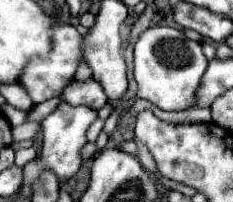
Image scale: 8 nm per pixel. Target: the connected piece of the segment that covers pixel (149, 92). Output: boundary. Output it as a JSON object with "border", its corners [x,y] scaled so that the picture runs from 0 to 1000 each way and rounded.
{"border":[[[639,134],[579,213],[579,401],[597,421],[597,480],[648,500],[700,550],[785,550],[837,530],[837,450],[863,421],[880,342],[888,292],[863,252],[863,213],[803,193],[768,144]]]}

